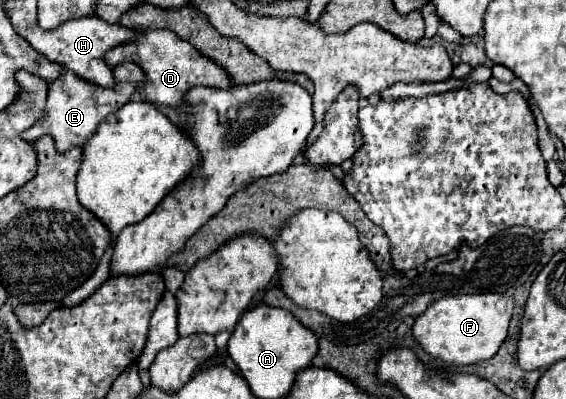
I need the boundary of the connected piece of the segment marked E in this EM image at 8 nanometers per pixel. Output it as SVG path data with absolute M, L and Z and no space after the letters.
M64 71L60 75L60 79L54 79L50 83L48 115L40 119L40 125L42 125L44 133L54 139L56 151L64 153L68 147L82 147L90 139L92 131L96 131L96 127L100 125L100 121L104 117L118 111L124 103L130 101L134 89L136 89L134 83L126 85L126 89L122 89L122 91L116 91L110 87L96 87L92 83L84 83L82 79L76 79L76 75L72 75L72 71Z

